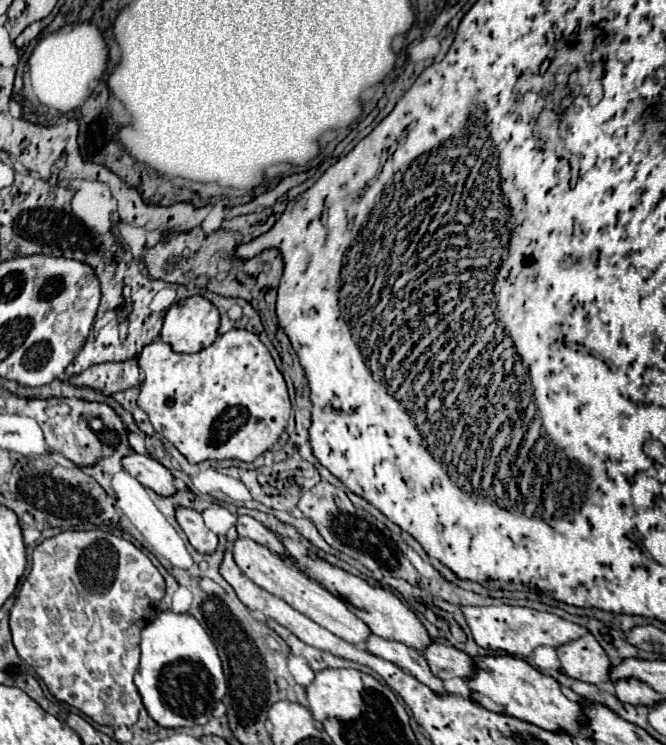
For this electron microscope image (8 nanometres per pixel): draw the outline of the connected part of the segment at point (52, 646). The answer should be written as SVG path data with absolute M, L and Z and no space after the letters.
M90 530L90 532L60 532L52 538L46 538L42 544L38 544L34 548L34 556L32 556L32 570L28 574L28 578L24 580L24 584L20 586L20 592L14 600L14 606L10 610L10 630L12 630L12 638L14 638L14 646L18 650L18 656L34 668L34 672L44 680L44 684L48 686L48 690L52 692L52 696L60 702L66 702L74 708L78 708L80 712L84 712L88 718L92 718L98 724L104 726L112 726L112 728L120 728L120 726L132 726L138 720L138 712L142 708L142 700L140 694L134 686L134 674L138 670L138 660L140 660L140 632L142 628L154 620L158 604L164 596L164 578L162 574L156 570L156 566L150 562L150 558L136 548L132 542L118 538L110 532L104 530Z

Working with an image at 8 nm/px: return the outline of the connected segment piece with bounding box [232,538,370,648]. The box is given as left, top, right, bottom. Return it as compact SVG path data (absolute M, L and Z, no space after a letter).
M238 538L234 544L232 544L232 554L234 554L234 560L236 564L242 568L242 572L252 580L256 582L258 586L262 586L264 590L268 590L270 594L286 600L292 608L296 608L298 612L302 612L304 616L312 618L314 622L318 622L320 626L324 626L326 630L330 630L332 634L336 634L338 638L362 648L366 646L366 640L370 636L370 628L350 612L348 604L330 594L326 588L322 588L318 582L310 580L304 572L300 572L296 566L284 562L282 558L278 558L276 554L272 554L268 548L264 548L262 544L250 540L250 538Z

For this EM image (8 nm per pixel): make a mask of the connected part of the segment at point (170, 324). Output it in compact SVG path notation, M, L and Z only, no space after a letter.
M190 296L168 308L160 338L170 344L174 352L194 354L214 342L218 326L218 308L204 296Z

